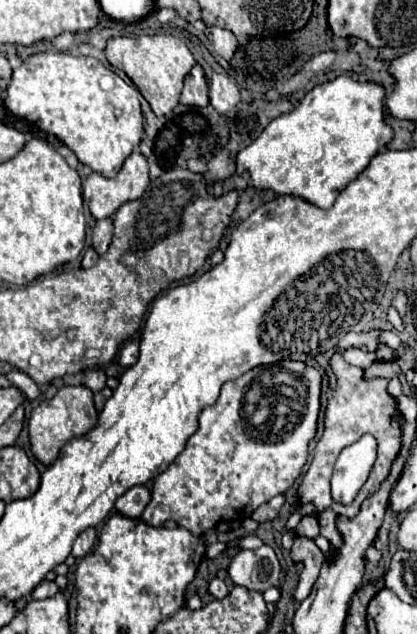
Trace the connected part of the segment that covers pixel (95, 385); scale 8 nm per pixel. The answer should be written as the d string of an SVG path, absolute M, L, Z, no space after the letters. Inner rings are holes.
M91 368L91 370L85 370L85 386L93 392L99 392L105 388L105 382L107 382L107 376L103 372L103 368Z

